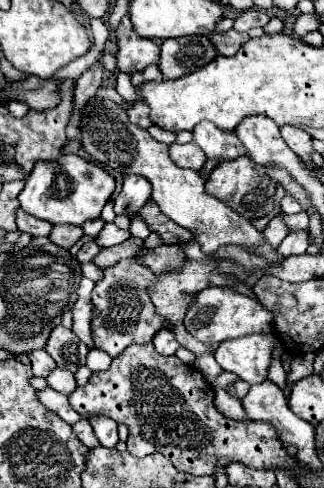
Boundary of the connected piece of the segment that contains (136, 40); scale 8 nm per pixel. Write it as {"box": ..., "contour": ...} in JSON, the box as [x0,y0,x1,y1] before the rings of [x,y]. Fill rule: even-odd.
{"box":[118,16,160,74],"contour":[[[128,16],[122,18],[118,30],[118,70],[126,74],[140,72],[152,64],[158,64],[160,58],[160,46],[154,40],[142,38],[134,32],[132,22]]]}

